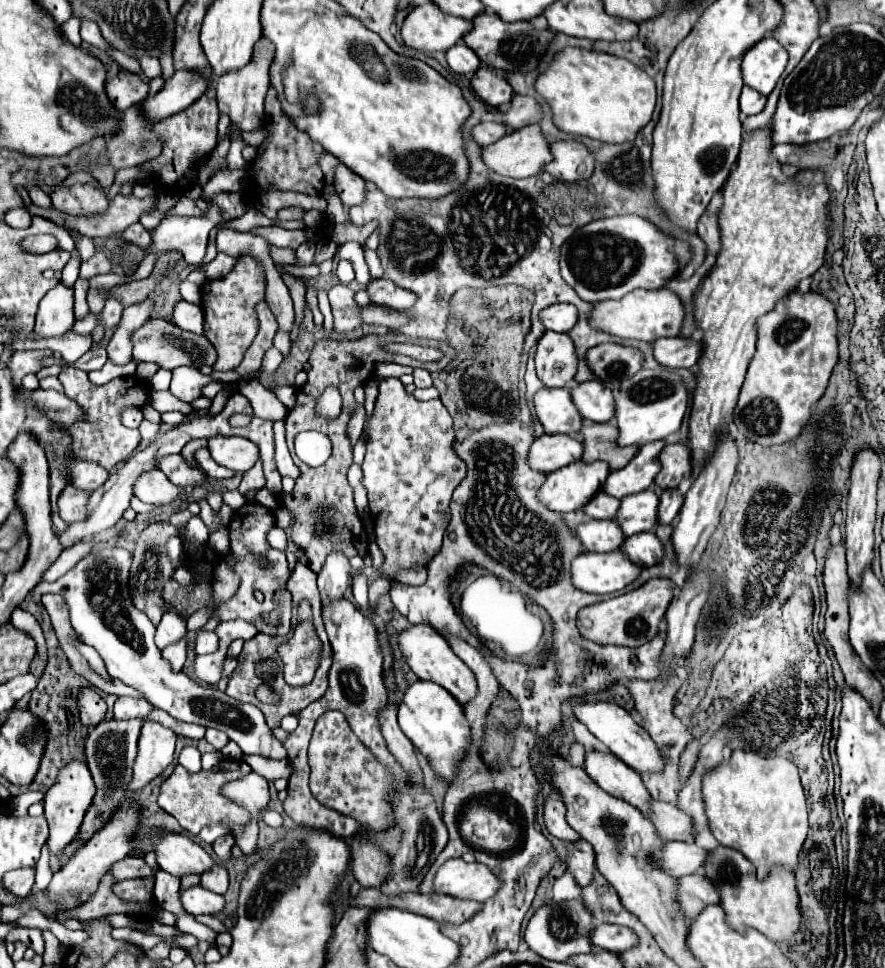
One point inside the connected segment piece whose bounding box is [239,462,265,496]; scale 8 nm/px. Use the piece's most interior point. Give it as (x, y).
(253, 480)

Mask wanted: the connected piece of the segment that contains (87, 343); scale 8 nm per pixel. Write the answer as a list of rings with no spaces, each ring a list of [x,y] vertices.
[[[69,330],[67,334],[59,336],[59,338],[47,338],[47,340],[23,340],[23,342],[13,342],[13,348],[49,348],[57,354],[61,354],[61,358],[67,364],[73,364],[75,360],[79,360],[87,350],[91,350],[93,340],[91,336],[83,336],[83,334],[75,334],[73,330]]]

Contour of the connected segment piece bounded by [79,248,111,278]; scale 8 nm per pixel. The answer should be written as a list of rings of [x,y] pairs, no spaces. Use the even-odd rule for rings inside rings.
[[[97,248],[97,254],[95,254],[91,260],[87,260],[87,262],[81,264],[79,278],[91,278],[91,276],[95,276],[95,274],[103,274],[103,272],[107,272],[109,268],[111,268],[109,258],[105,256],[105,252],[103,252],[101,248]]]

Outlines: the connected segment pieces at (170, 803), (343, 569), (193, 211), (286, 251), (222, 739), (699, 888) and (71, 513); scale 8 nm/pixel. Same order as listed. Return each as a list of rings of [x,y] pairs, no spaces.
[[[221,760],[213,770],[209,772],[197,772],[191,774],[183,768],[183,766],[175,766],[173,774],[163,782],[161,786],[161,794],[159,794],[159,806],[171,814],[183,830],[187,830],[189,834],[197,836],[201,832],[201,828],[205,826],[235,826],[235,824],[247,824],[249,822],[249,812],[237,804],[233,804],[231,800],[227,800],[225,796],[221,796],[221,786],[225,782],[243,778],[245,774],[249,774],[251,768],[249,764],[245,764],[243,760]]]
[[[331,552],[327,558],[325,558],[325,564],[321,568],[321,572],[317,574],[317,586],[319,586],[319,592],[321,592],[321,598],[329,598],[329,600],[335,600],[335,598],[341,598],[345,594],[345,588],[349,586],[351,582],[351,564],[347,560],[345,554],[339,554],[339,552]]]
[[[183,196],[173,210],[163,214],[163,218],[171,218],[171,216],[201,216],[201,214],[203,214],[203,210],[199,210],[191,198]]]
[[[271,246],[271,258],[275,260],[275,264],[297,264],[295,250],[291,250],[291,248],[275,248],[275,246]]]
[[[207,728],[205,738],[207,738],[207,742],[209,742],[209,744],[213,744],[217,750],[221,750],[221,748],[229,742],[227,734],[223,734],[221,730],[215,730],[215,728]]]
[[[689,874],[689,876],[679,878],[679,904],[681,904],[683,914],[693,920],[705,906],[719,904],[719,894],[715,894],[715,886],[711,886],[711,882],[707,882],[707,878],[703,878],[701,874]]]
[[[67,486],[59,496],[59,514],[65,522],[77,522],[79,518],[87,518],[87,490],[75,490],[75,486]]]

